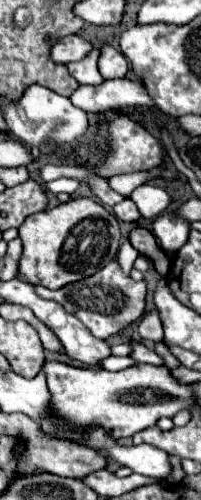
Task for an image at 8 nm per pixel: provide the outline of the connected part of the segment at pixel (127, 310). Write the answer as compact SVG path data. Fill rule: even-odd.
M113 260L95 276L73 282L61 290L47 290L43 286L35 286L35 292L41 298L59 302L67 312L75 314L91 330L91 334L95 338L107 340L113 334L121 334L127 326L131 326L133 322L137 322L145 314L147 284L145 284L145 280L135 282L129 274L123 274L119 262Z

